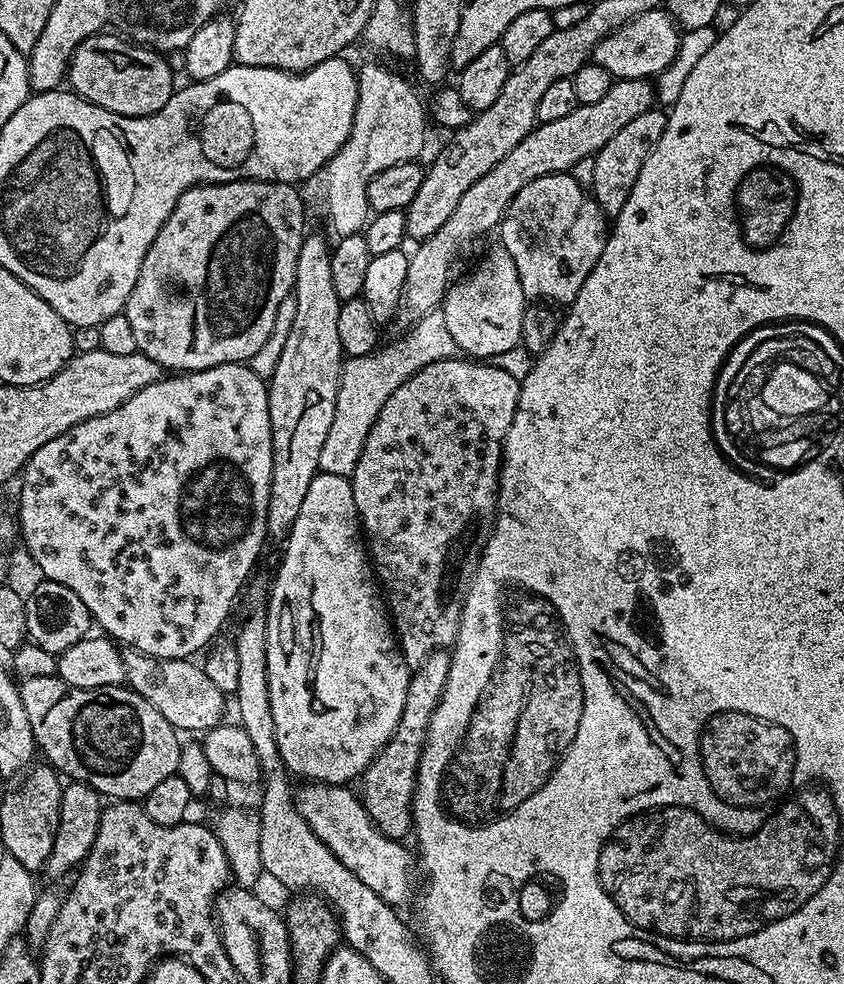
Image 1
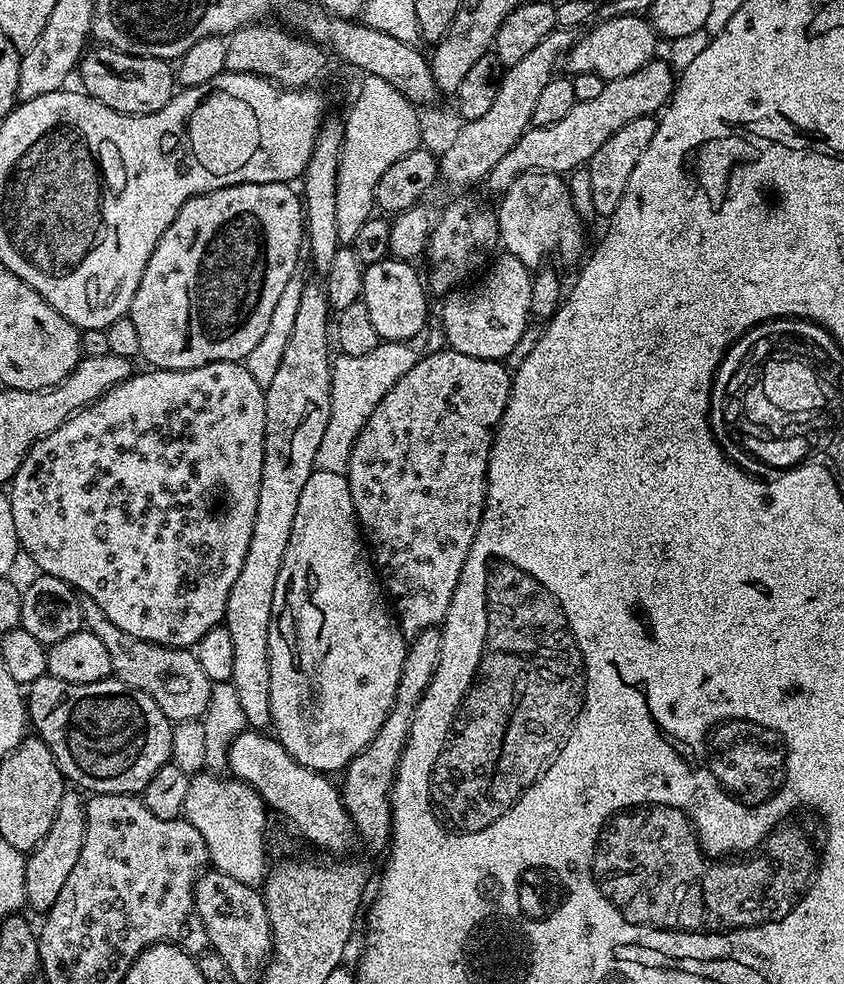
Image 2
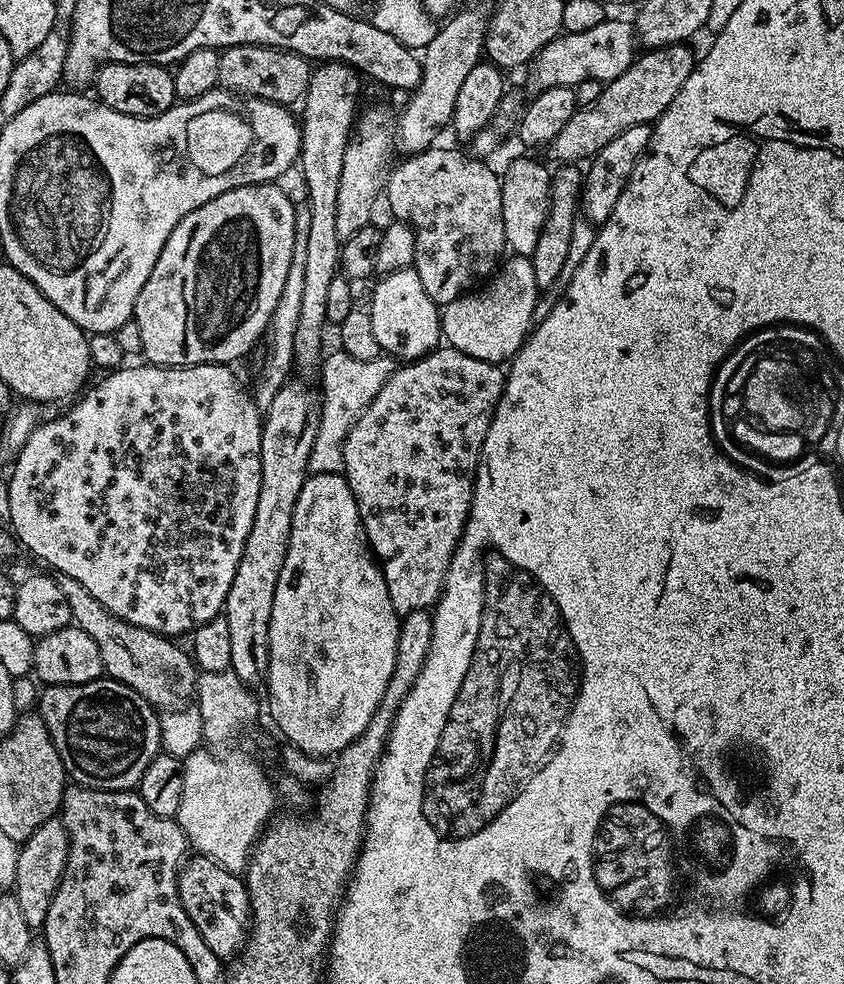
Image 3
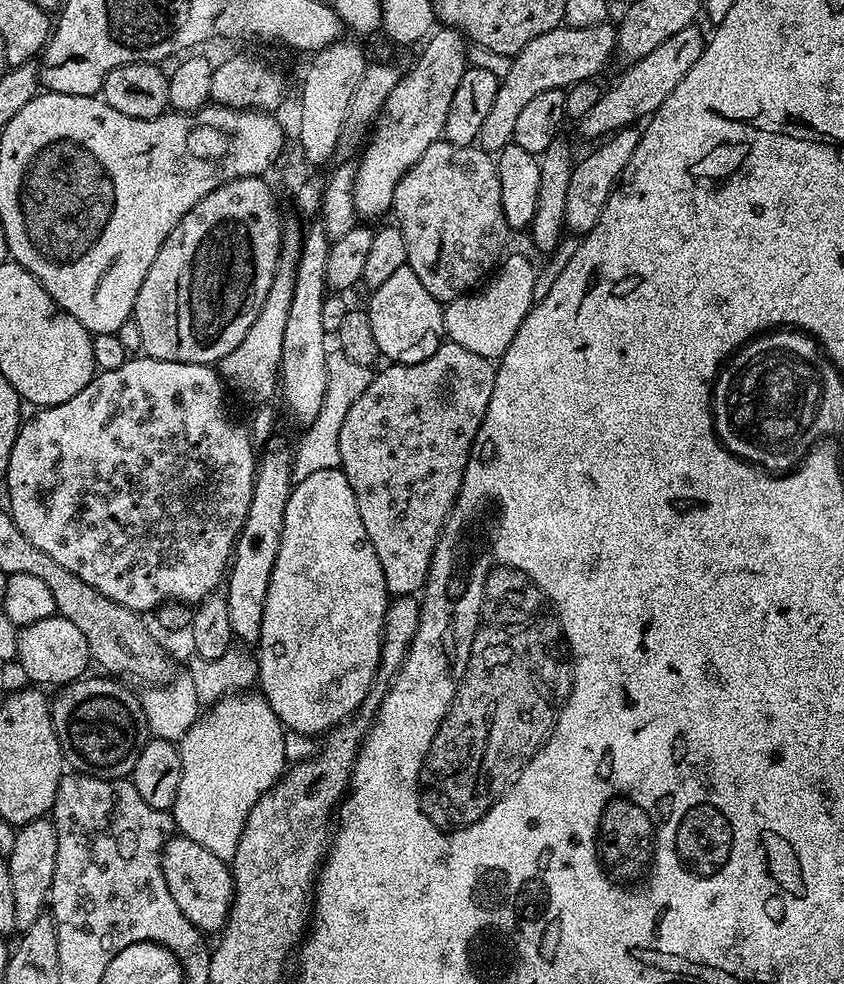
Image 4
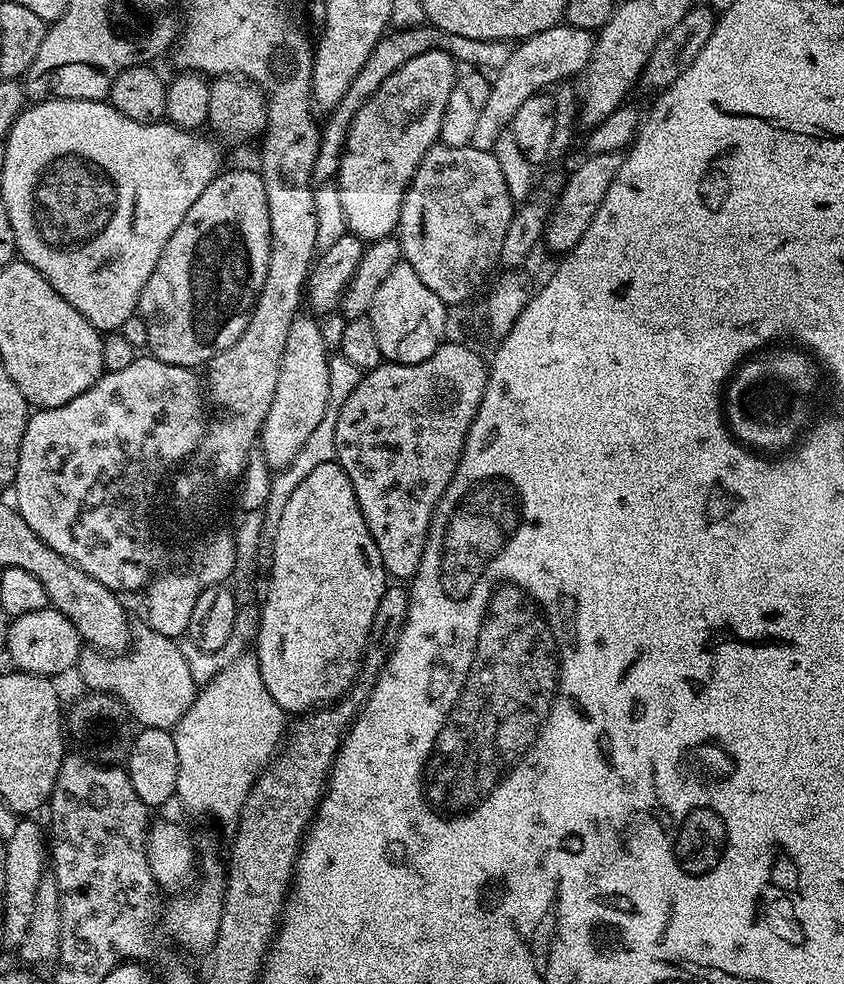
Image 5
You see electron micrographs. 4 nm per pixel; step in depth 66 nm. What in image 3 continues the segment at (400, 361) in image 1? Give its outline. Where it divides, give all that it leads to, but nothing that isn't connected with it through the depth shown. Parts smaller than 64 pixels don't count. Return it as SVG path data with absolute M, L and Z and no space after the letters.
M339 350L323 357L319 365L320 384L320 421L318 432L314 434L314 444L310 446L308 470L311 474L334 474L344 471L344 443L346 434L354 426L354 422L366 410L366 406L378 394L380 387L391 378L394 371L393 357L382 354L378 358L350 358L350 354Z

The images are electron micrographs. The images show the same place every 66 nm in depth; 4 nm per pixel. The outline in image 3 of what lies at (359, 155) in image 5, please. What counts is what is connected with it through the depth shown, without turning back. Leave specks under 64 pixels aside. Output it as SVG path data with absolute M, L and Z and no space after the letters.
M462 8L437 27L434 38L422 50L422 78L418 86L411 89L409 96L412 97L405 102L400 117L397 115L394 120L394 144L399 151L401 148L401 153L422 152L433 147L435 140L432 139L440 128L447 129L452 123L454 102L462 81L485 55L484 31L488 27L488 16L480 8Z

